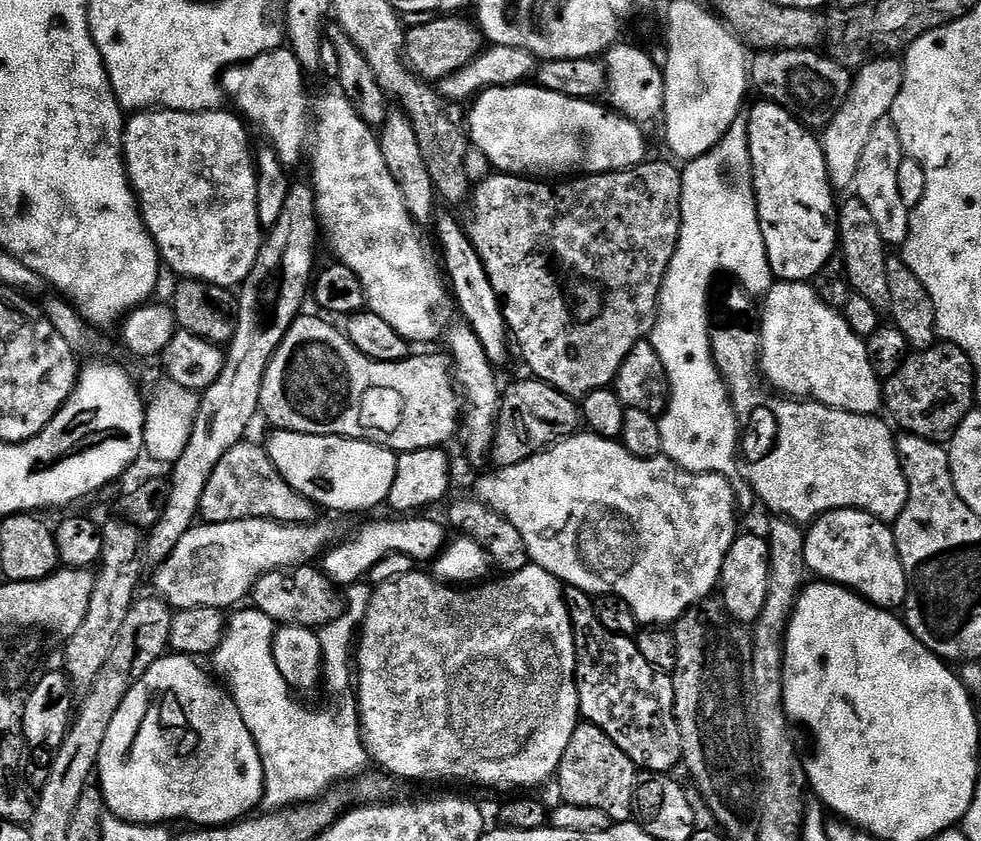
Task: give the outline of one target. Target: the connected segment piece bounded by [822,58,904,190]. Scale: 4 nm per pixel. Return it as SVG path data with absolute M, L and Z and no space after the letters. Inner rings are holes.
M872 58L869 64L863 64L859 65L855 73L852 89L848 91L843 106L822 132L828 177L836 190L851 189L855 185L858 162L862 162L866 142L870 142L874 126L878 126L878 122L882 122L891 113L904 81L904 65L899 59Z

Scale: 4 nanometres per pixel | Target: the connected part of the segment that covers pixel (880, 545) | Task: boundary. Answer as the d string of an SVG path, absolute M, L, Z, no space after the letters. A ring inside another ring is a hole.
M843 508L837 512L828 512L825 516L811 521L804 538L804 563L813 577L830 584L841 584L843 588L851 588L858 596L863 596L877 608L900 610L904 599L909 599L910 589L900 555L896 549L896 533L885 521L868 512L860 512L856 508Z

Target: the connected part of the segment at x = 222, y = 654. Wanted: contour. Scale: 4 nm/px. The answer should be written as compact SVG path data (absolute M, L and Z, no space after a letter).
M357 582L347 589L346 611L340 614L331 624L325 624L319 629L320 646L324 655L324 667L322 680L328 683L328 692L332 697L328 704L321 708L307 708L295 700L294 690L282 678L278 666L274 662L272 653L272 636L277 630L275 620L262 614L254 606L244 606L233 611L227 617L224 636L214 653L216 668L228 679L227 691L235 700L254 742L258 746L258 754L262 758L264 767L264 798L263 803L272 810L283 810L293 806L299 806L305 802L315 801L323 797L324 792L331 784L339 780L348 780L351 776L359 777L370 757L360 739L360 725L357 723L357 693L354 691L354 637L361 627L364 612L371 600L373 589L367 583Z

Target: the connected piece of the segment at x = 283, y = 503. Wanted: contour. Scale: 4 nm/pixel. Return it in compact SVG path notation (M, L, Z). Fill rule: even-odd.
M242 442L234 446L214 466L206 490L202 490L200 516L205 524L238 522L250 518L276 520L279 524L310 524L317 519L317 505L298 494L280 477L267 451L256 444Z

